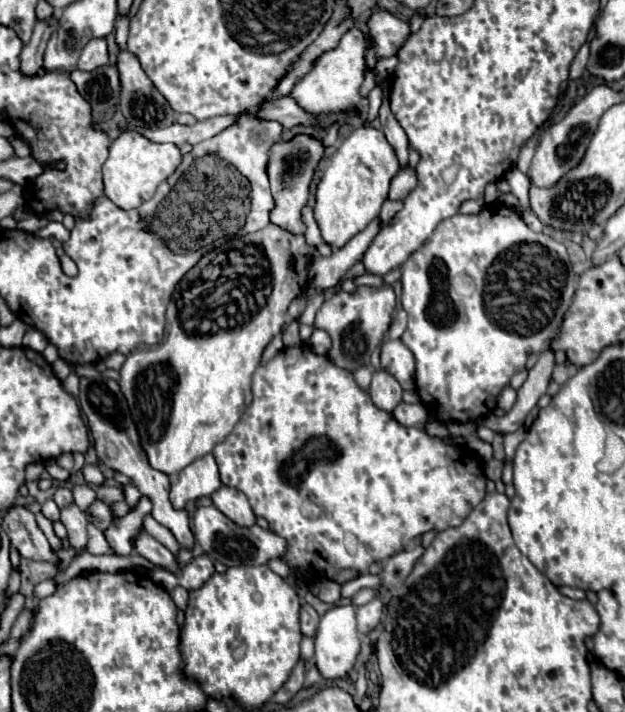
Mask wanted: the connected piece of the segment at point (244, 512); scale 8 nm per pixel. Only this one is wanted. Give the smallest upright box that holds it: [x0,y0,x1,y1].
[212,486,256,528]

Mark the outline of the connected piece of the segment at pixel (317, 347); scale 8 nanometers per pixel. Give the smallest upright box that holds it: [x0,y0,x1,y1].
[308,328,330,354]

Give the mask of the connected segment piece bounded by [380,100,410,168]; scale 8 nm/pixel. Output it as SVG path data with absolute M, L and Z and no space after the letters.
M382 100L380 122L382 122L382 130L386 134L386 140L390 142L390 146L394 148L394 152L396 152L396 156L400 160L400 166L406 168L408 166L408 146L410 146L410 142L408 142L408 136L402 130L402 126L394 118L394 114L390 112L390 106L388 106L386 100Z

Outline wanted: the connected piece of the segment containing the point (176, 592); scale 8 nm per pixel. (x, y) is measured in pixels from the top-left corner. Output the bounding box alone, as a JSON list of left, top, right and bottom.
[170,586,188,610]

